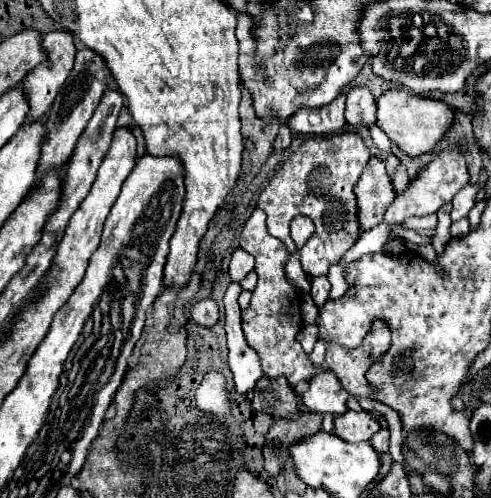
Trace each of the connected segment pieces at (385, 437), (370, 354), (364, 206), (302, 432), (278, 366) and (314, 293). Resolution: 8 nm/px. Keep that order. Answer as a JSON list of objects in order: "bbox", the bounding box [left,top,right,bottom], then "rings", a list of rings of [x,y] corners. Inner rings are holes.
[{"bbox":[371,427,389,453],"rings":[[[387,427],[379,429],[379,431],[371,437],[371,443],[375,445],[375,449],[377,449],[379,453],[387,453],[387,451],[389,451],[389,429],[387,429]]]},{"bbox":[325,321,389,397],"rings":[[[375,321],[371,333],[365,337],[363,345],[357,349],[343,349],[331,345],[325,355],[327,367],[343,383],[343,389],[353,397],[375,397],[375,387],[365,379],[373,363],[377,363],[389,349],[389,331],[383,321]]]},{"bbox":[355,159,395,231],"rings":[[[369,159],[359,183],[355,185],[357,197],[357,221],[361,231],[369,231],[379,221],[383,221],[385,209],[395,199],[395,189],[389,175],[385,173],[385,163],[379,159]]]},{"bbox":[263,413,321,477],"rings":[[[301,413],[299,419],[275,419],[269,433],[267,441],[263,447],[263,459],[265,459],[265,471],[271,477],[277,477],[285,465],[291,465],[289,457],[289,447],[305,437],[315,435],[321,431],[321,415],[315,413]]]},{"bbox":[239,211,327,387],"rings":[[[253,211],[253,215],[247,219],[241,237],[239,237],[241,247],[255,257],[255,271],[259,273],[257,287],[253,291],[249,309],[253,313],[243,313],[243,333],[251,349],[257,351],[263,367],[265,377],[291,377],[297,373],[297,379],[287,379],[291,387],[295,387],[299,381],[309,381],[313,375],[323,373],[327,367],[325,365],[313,365],[309,361],[309,355],[301,349],[297,343],[297,333],[301,327],[301,313],[299,313],[299,293],[285,281],[285,265],[291,257],[287,249],[283,249],[283,243],[269,235],[267,225],[265,225],[265,213],[263,211]]]},{"bbox":[309,275,331,307],"rings":[[[327,275],[313,277],[313,281],[311,281],[311,293],[309,295],[313,297],[313,301],[319,307],[323,307],[323,303],[329,299],[329,291],[331,291],[331,283],[329,283]]]}]

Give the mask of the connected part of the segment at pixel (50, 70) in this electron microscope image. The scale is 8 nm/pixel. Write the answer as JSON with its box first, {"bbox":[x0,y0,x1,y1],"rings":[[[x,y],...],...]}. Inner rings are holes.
{"bbox":[25,31,75,123],"rings":[[[51,31],[43,37],[43,45],[47,45],[47,53],[51,53],[49,61],[33,69],[25,77],[25,91],[29,93],[29,117],[27,123],[37,121],[43,117],[45,111],[53,105],[55,95],[63,87],[65,79],[69,77],[75,61],[75,43],[69,31]]]}

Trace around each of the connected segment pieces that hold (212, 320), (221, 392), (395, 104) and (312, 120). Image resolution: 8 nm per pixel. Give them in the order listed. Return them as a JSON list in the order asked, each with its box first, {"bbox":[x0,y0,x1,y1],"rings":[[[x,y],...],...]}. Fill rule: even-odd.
[{"bbox":[191,299,219,327],"rings":[[[201,299],[191,307],[191,319],[201,327],[213,327],[219,319],[219,307],[213,299]]]},{"bbox":[195,373,229,415],"rings":[[[207,373],[201,381],[195,401],[201,411],[213,415],[227,415],[229,413],[229,393],[225,389],[225,379],[221,373]]]},{"bbox":[377,89,455,157],"rings":[[[393,89],[377,99],[377,125],[401,151],[411,157],[429,153],[447,135],[447,131],[451,131],[453,121],[455,111],[447,103],[419,97],[407,89]]]},{"bbox":[289,95,345,135],"rings":[[[339,95],[331,105],[313,107],[313,109],[299,109],[291,119],[289,127],[295,133],[321,133],[321,135],[333,135],[345,129],[345,95]]]}]

